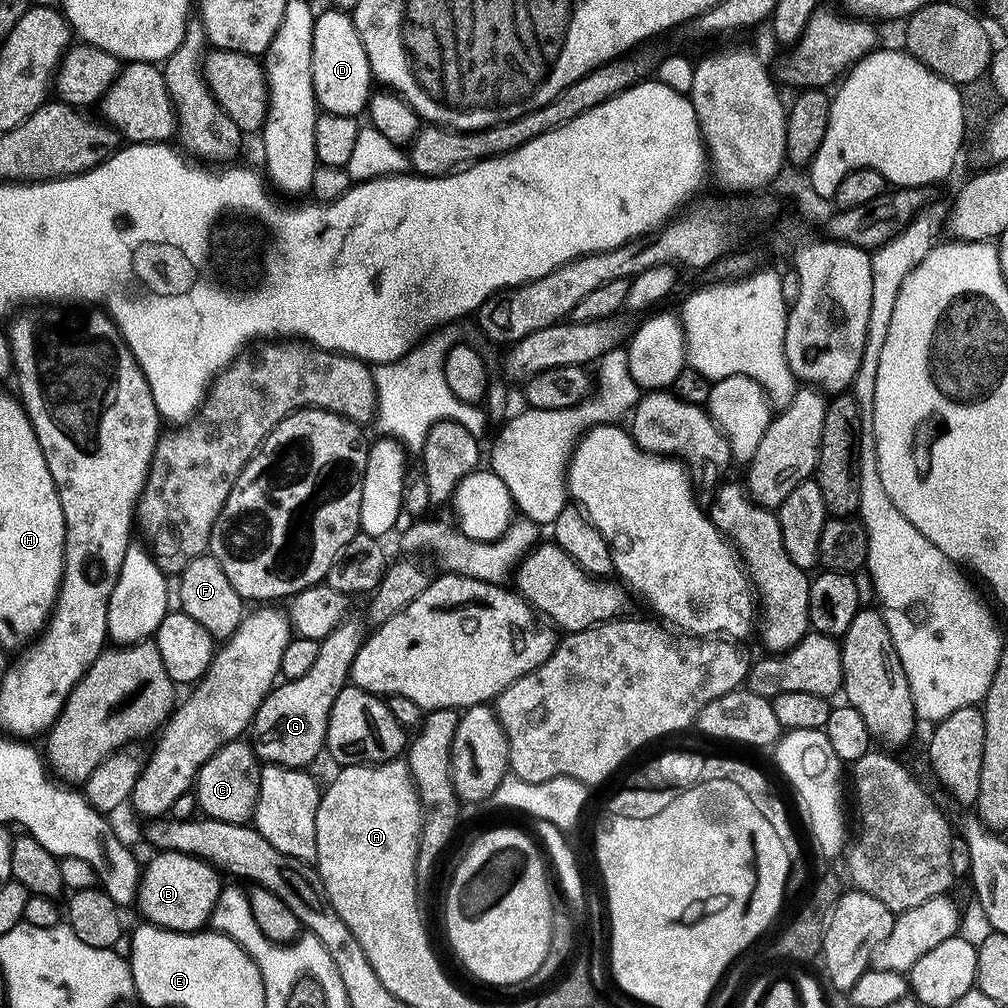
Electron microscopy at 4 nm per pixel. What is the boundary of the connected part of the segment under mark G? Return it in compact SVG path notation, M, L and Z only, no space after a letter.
M348 618L339 624L321 643L314 666L302 678L277 683L261 702L251 723L250 744L265 765L277 764L283 768L304 770L319 752L325 751L324 739L334 698L338 698L340 691L349 683L352 663L366 638L365 625L357 620Z

